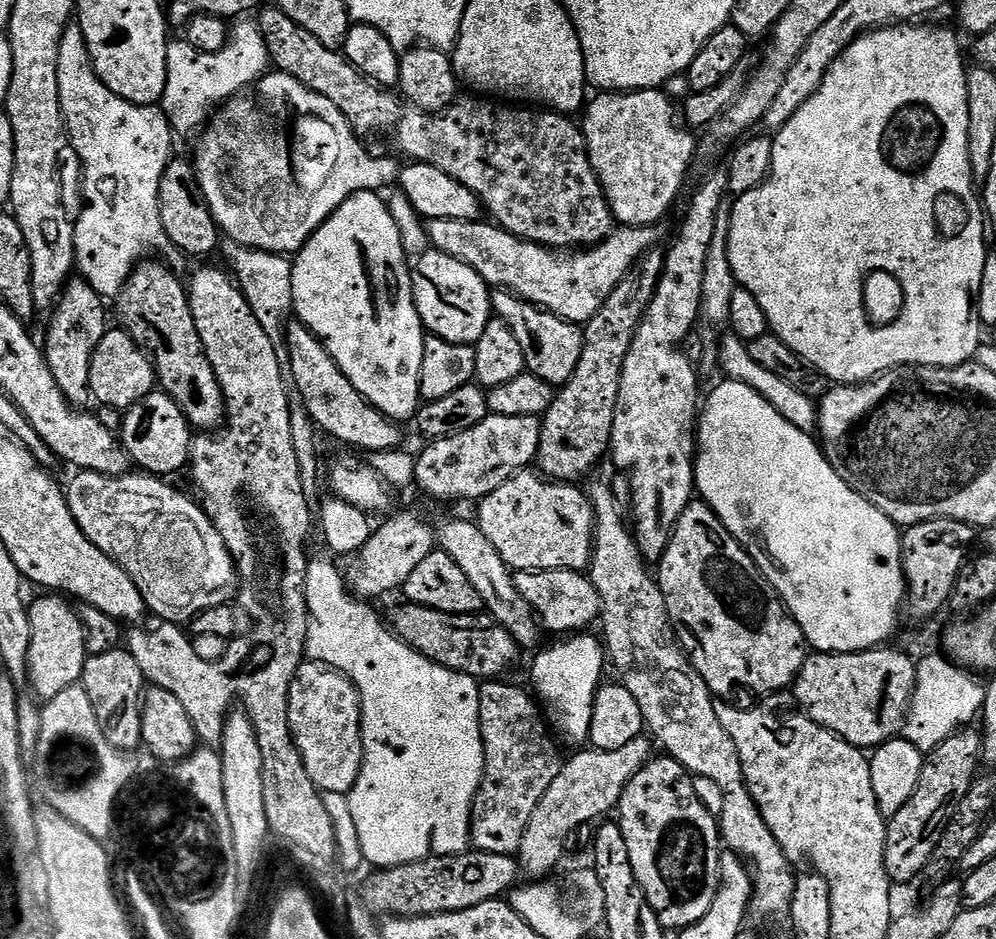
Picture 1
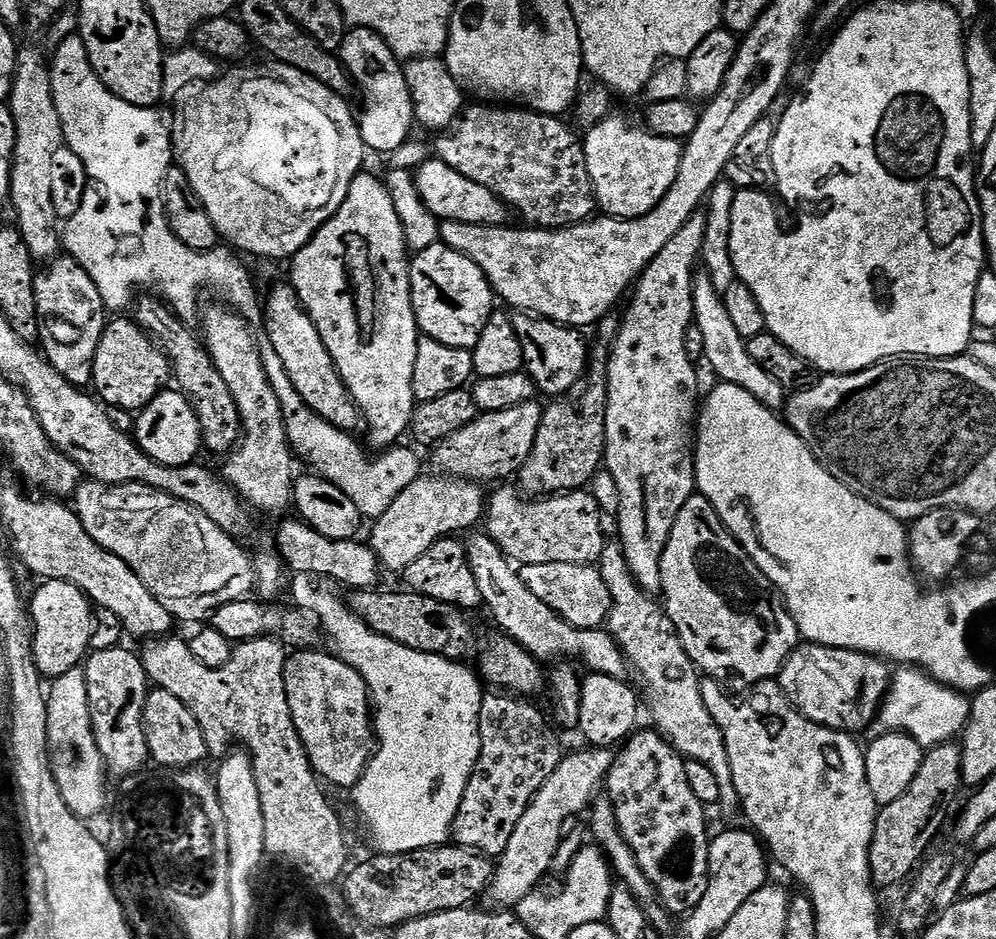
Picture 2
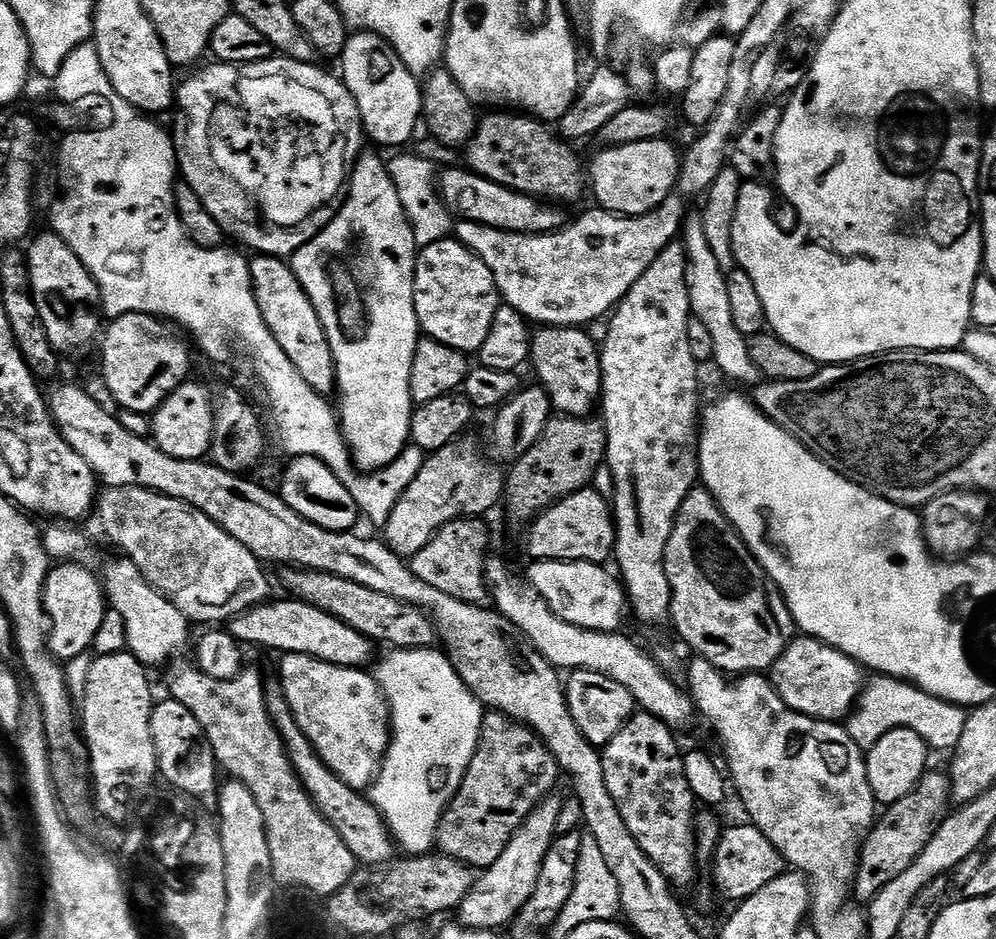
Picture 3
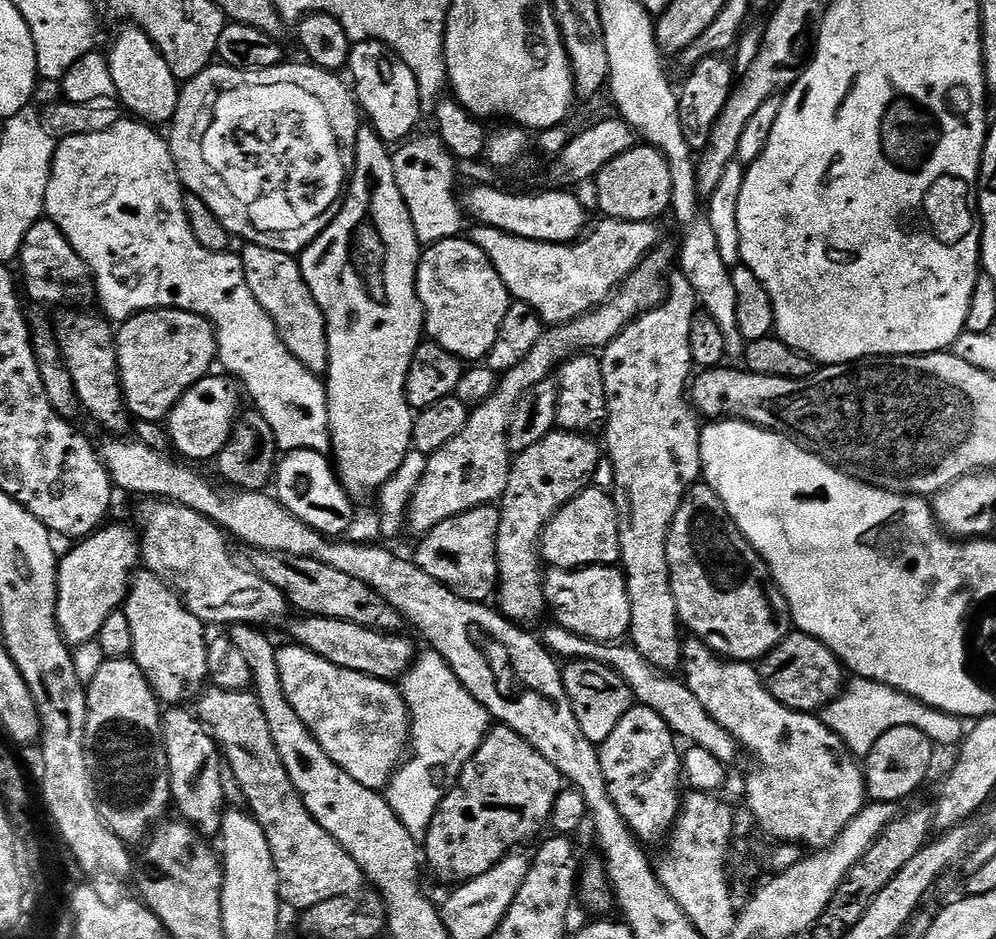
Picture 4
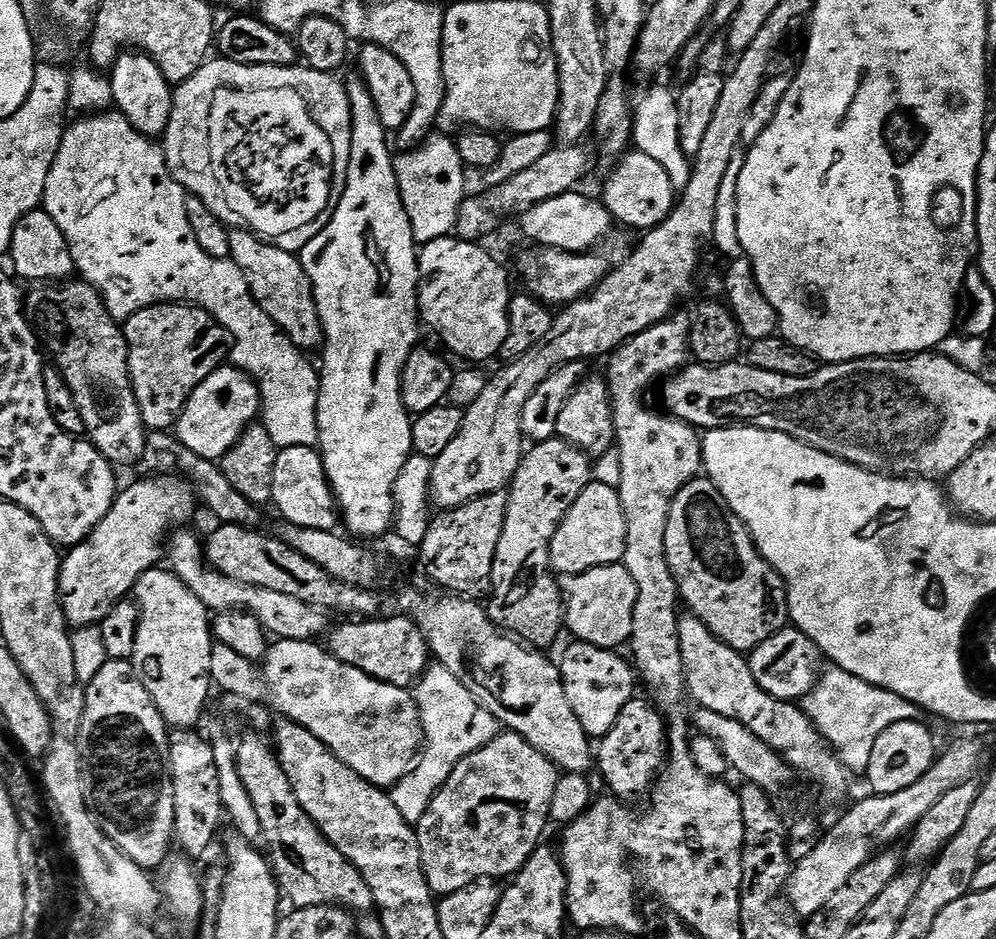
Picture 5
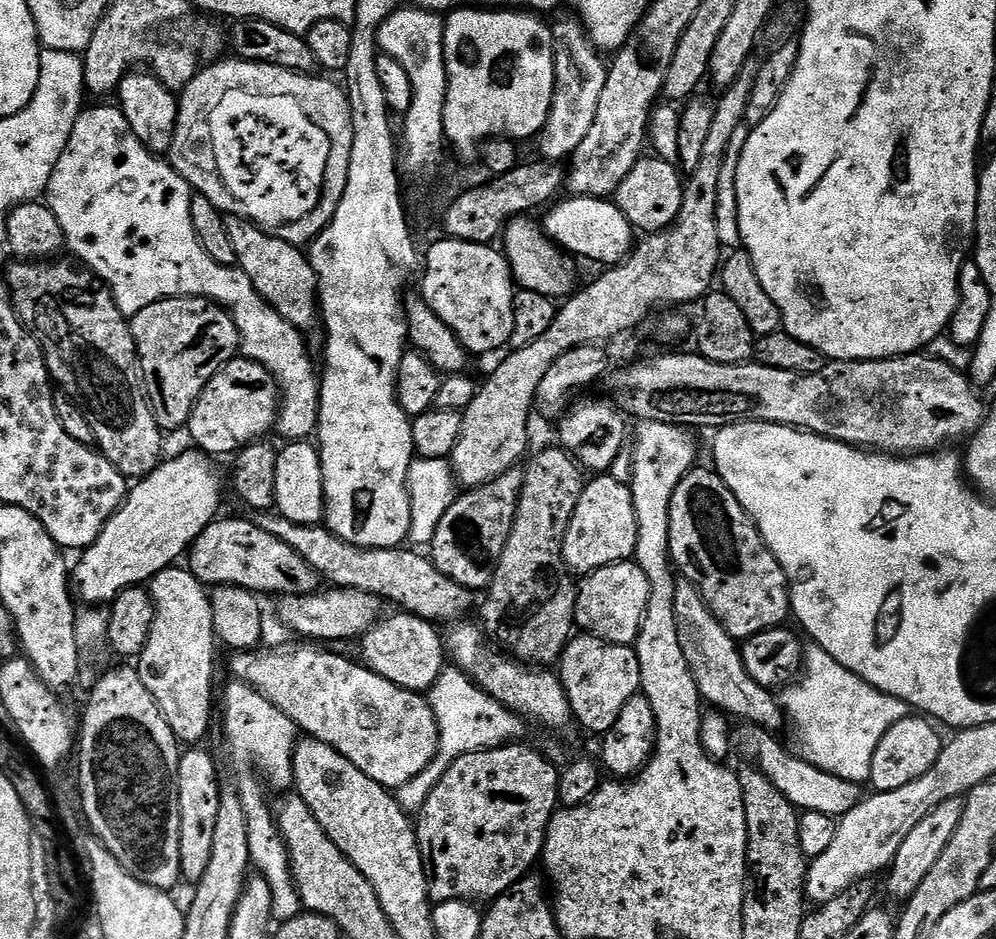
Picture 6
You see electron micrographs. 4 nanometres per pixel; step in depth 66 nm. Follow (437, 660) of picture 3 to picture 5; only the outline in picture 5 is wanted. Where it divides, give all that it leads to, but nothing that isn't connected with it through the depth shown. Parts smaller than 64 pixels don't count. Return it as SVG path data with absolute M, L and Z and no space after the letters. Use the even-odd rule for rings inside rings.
M433 663L420 677L414 688L414 695L420 711L420 721L424 727L422 751L412 771L407 772L390 792L394 806L398 806L398 814L402 814L402 818L406 818L406 822L413 826L419 824L422 814L426 814L436 792L448 781L450 774L454 774L454 766L458 766L462 758L474 754L474 750L489 744L502 731L502 725L494 718L494 714L490 714L490 710L482 707L474 698L474 694L470 694L470 690L466 690L466 686L458 682L458 678L450 674L450 670L446 670L438 663Z

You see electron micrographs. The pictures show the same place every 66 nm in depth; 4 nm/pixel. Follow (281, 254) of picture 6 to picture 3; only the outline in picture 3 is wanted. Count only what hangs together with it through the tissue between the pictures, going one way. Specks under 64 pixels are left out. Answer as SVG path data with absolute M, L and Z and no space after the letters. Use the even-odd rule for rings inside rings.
M256 254L250 260L250 274L254 294L258 298L258 310L262 310L262 318L266 318L270 334L278 338L278 346L286 350L290 362L294 362L306 383L314 386L319 396L331 397L336 392L336 367L330 342L318 318L318 310L314 310L314 302L310 302L306 290L302 290L302 282L298 282L291 263L278 256Z

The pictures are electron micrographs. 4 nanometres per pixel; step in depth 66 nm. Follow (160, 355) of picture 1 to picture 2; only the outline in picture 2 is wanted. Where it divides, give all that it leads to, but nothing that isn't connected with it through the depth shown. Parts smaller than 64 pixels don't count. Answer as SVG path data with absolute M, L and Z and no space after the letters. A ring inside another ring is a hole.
M144 294L135 301L134 319L168 357L171 375L174 377L175 387L188 397L194 406L196 417L200 423L200 439L203 447L212 452L227 454L240 443L244 427L238 414L238 406L234 394L230 394L230 386L218 374L218 366L210 358L208 349L201 337L191 332L189 325L181 320L163 299L152 294Z

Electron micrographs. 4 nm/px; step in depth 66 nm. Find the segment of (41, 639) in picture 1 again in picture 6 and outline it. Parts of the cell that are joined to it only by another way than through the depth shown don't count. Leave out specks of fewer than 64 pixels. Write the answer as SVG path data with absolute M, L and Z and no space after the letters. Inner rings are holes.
M191 450L192 452L184 452L181 456L176 456L173 460L165 459L163 462L157 464L156 469L148 476L141 476L129 487L127 496L124 497L124 503L120 505L118 511L110 518L110 522L106 522L106 526L102 530L102 534L98 534L98 538L94 541L90 547L83 549L79 553L80 561L71 569L70 572L70 584L74 589L75 595L81 596L85 605L111 605L112 601L116 599L116 596L122 590L127 588L135 588L143 585L145 582L150 582L158 573L164 568L173 567L177 563L176 560L185 555L191 549L193 542L198 538L198 534L202 534L202 530L207 528L213 520L217 519L218 513L216 512L220 508L220 495L224 492L224 484L220 481L220 472L215 468L213 457L199 451Z

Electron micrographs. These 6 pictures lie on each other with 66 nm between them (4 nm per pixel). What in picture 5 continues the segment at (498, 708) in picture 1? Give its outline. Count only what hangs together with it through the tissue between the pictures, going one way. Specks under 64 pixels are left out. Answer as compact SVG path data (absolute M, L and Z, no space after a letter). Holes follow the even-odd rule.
M507 730L501 731L500 735L495 736L486 746L474 750L474 754L462 758L458 762L458 766L454 766L454 774L450 774L448 781L436 792L436 796L430 802L426 814L422 814L419 824L415 825L418 846L422 854L422 866L426 874L426 882L433 894L443 898L454 894L458 890L468 888L472 884L500 882L505 878L515 876L519 872L520 867L528 861L530 854L534 854L534 850L541 847L543 840L540 839L543 838L544 831L550 828L550 802L554 802L554 790L558 787L560 777L561 773L556 765L552 763L552 760L546 758L546 754L534 750L534 746L530 746L530 742L526 742L526 738L522 738L517 732Z

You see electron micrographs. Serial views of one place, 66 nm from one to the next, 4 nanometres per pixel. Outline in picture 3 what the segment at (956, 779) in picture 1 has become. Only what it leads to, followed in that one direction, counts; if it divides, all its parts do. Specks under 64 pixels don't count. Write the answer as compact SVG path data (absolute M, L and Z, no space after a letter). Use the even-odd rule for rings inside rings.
M925 771L924 777L916 783L914 790L910 790L910 794L906 794L906 798L883 809L882 815L859 845L854 881L855 899L857 896L863 902L870 902L880 893L882 886L886 886L886 882L894 882L894 878L898 878L898 874L902 874L910 862L914 862L914 858L926 850L926 842L934 838L934 830L938 830L948 815L952 794L949 773L932 771Z

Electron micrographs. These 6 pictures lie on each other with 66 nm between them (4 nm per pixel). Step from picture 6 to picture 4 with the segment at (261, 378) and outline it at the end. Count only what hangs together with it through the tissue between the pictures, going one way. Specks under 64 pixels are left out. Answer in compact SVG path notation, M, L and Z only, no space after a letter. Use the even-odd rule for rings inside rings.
M209 374L186 389L167 418L166 429L171 447L177 448L185 461L215 461L216 455L222 450L222 446L226 446L229 434L232 432L238 409L241 407L240 400L236 397L237 385L223 375L220 375L221 377L216 375Z

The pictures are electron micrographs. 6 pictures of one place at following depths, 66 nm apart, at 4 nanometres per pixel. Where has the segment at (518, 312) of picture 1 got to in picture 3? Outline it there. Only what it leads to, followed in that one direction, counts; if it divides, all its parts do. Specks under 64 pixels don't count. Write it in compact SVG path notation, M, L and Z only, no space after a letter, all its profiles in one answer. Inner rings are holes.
M540 326L532 332L530 368L536 371L539 387L550 398L561 416L588 418L602 400L602 366L597 341L587 336L583 327L553 328Z

